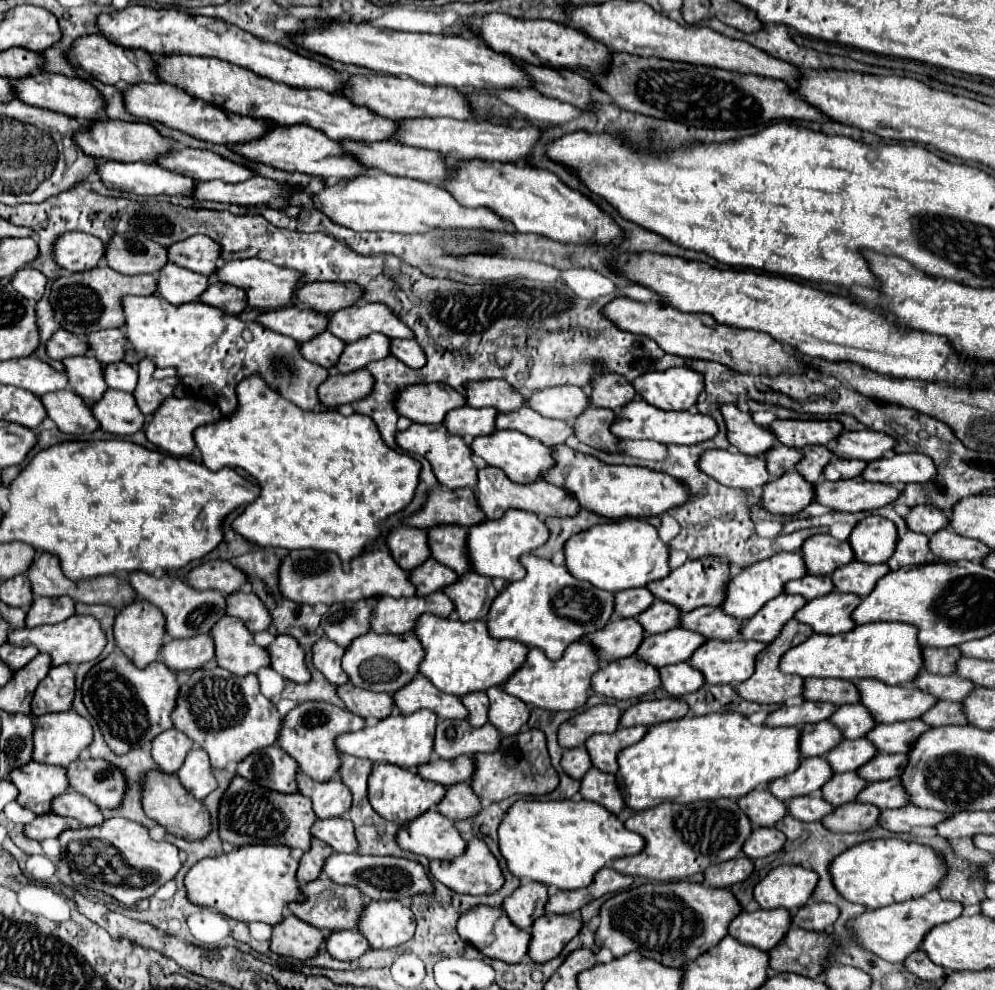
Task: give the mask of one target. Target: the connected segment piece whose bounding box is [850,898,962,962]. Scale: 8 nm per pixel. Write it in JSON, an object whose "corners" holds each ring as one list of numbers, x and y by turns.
{"corners":[[914,898,900,904,890,904,878,910,868,910,862,916,854,918,850,922,854,930,854,938,864,946,866,950,878,954,880,958,888,962,904,962,912,952,922,950,924,936,934,928,936,924,950,922,962,914,962,904,954,900,940,900,940,902,928,902,926,898]]}

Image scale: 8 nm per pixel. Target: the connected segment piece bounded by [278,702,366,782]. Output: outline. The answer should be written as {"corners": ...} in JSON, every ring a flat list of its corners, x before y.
{"corners":[[304,702,284,716,278,744,300,764,300,770,304,774,308,774,316,782,328,782,340,770,340,754,334,744,336,736,344,732,356,732,364,726,366,720,348,712,346,708,338,708,328,702]]}

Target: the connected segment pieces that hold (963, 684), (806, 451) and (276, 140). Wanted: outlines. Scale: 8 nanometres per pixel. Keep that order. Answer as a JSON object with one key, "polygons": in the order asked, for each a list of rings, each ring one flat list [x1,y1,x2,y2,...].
{"polygons":[[[920,674,918,680,914,682,914,686,918,686,920,690,940,696,940,700,954,700,954,702,962,702,974,688,976,684,962,678,962,676,938,676,938,674]],[[808,446,802,448,804,460,796,466,796,470,808,480,808,482,818,482,820,476,824,474,824,466,834,458,832,450,828,446]],[[304,124,296,126,272,126,268,134,244,142,244,144,228,144,228,148,250,162,262,162,266,166,286,170,286,172,304,172,310,176,320,176,320,178,332,178,332,180,348,180,358,174,364,174,366,168,356,162,352,156,344,154,342,146,338,140,330,140,324,136,324,132,308,128]]]}

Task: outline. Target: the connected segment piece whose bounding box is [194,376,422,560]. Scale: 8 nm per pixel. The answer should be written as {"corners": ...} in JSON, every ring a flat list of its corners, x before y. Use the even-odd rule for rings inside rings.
{"corners":[[260,376,242,380,236,392,240,400,238,410,214,424,200,426,194,438,201,454,198,464,204,464,212,472,224,466,244,468,260,482,260,498,248,504,232,522,232,528,252,544,286,550,328,550,336,552,342,560,352,560,380,536,382,520,402,512,412,502,422,464,408,454,388,448,384,440,380,440,380,432,370,416,356,412,342,416,338,410,302,410,268,388]]}

